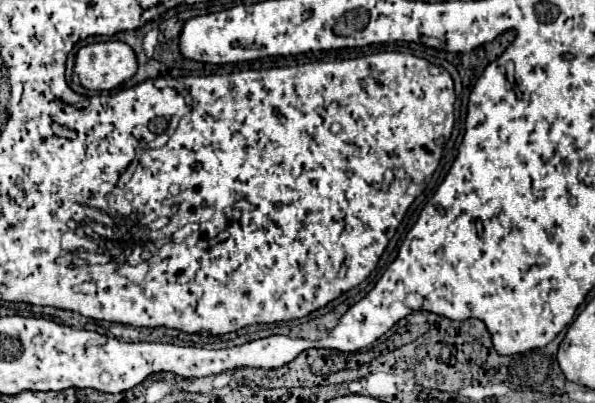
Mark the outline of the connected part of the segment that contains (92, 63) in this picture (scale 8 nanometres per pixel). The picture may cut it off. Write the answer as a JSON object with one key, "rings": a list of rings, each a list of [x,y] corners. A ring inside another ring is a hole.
{"rings":[[[106,41],[106,43],[92,43],[82,47],[76,53],[74,73],[80,77],[84,89],[92,91],[110,91],[116,89],[120,83],[128,81],[136,73],[136,55],[134,51],[122,41]]]}

